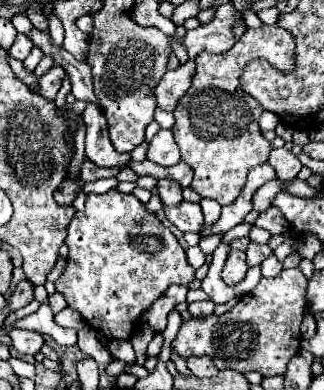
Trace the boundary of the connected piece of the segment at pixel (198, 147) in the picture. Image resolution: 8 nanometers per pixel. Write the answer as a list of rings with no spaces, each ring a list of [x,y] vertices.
[[[279,26],[249,28],[243,38],[225,54],[203,52],[195,58],[197,72],[189,92],[175,106],[173,136],[181,148],[181,160],[187,162],[195,176],[191,188],[201,198],[213,198],[221,206],[235,202],[243,190],[243,182],[253,166],[267,162],[273,150],[271,142],[259,128],[263,106],[243,92],[239,78],[245,66],[253,60],[265,60],[273,68],[291,74],[295,70],[295,42],[293,36]]]

